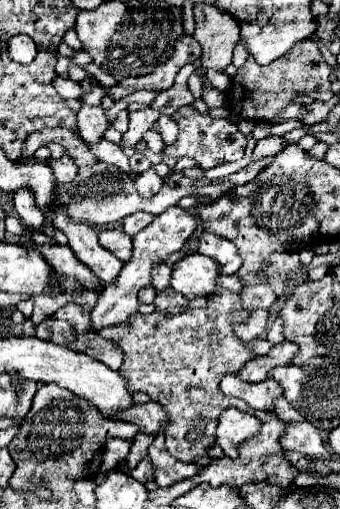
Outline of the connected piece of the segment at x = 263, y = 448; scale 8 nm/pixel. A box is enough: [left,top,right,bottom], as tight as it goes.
[191,411,299,487]

